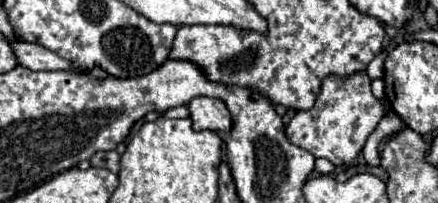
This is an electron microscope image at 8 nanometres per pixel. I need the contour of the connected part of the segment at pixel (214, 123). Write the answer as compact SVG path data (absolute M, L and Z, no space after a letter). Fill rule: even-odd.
M193 98L187 106L191 110L191 120L195 130L221 130L229 132L233 128L233 118L219 98Z

